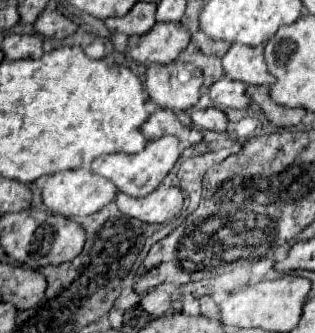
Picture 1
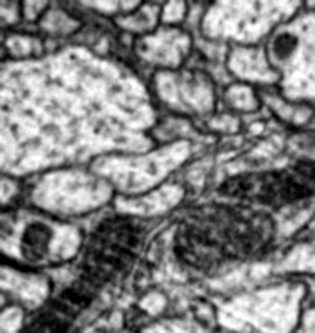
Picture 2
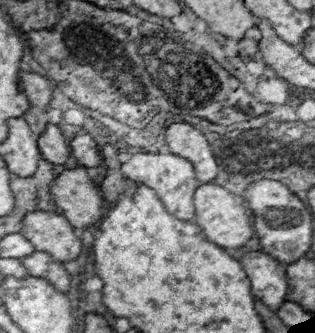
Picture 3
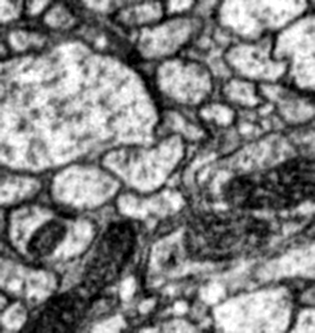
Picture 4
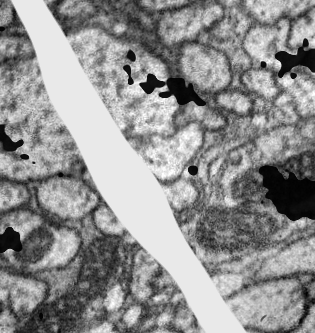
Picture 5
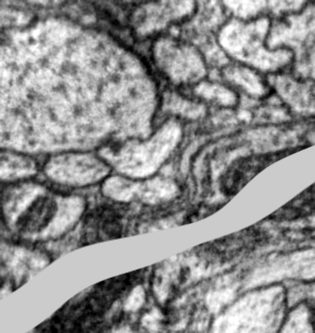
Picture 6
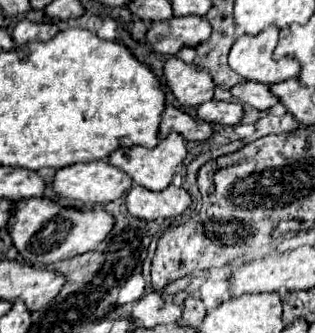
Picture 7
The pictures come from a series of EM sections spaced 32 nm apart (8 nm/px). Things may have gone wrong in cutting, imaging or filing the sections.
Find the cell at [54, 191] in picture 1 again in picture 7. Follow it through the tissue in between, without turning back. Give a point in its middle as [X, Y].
[99, 182]

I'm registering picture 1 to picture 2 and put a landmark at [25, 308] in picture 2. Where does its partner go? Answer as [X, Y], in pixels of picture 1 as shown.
[20, 306]

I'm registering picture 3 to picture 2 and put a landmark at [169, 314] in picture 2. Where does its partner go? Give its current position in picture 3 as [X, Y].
[269, 71]

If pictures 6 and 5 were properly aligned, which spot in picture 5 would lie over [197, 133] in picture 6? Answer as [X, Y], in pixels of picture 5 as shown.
[216, 143]

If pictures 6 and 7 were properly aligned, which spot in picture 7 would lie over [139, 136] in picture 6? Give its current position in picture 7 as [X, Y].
[144, 144]

